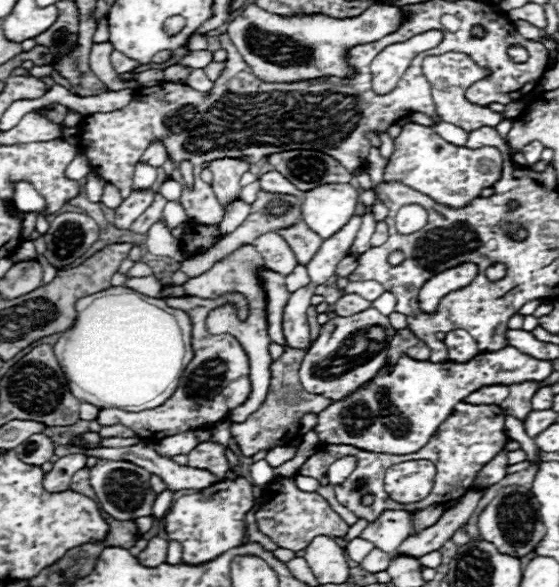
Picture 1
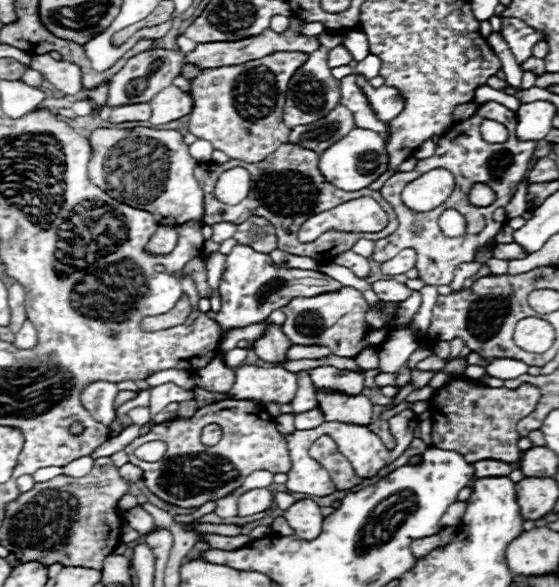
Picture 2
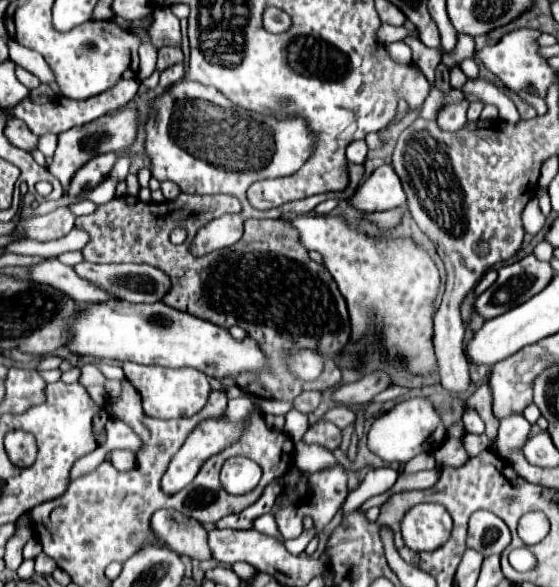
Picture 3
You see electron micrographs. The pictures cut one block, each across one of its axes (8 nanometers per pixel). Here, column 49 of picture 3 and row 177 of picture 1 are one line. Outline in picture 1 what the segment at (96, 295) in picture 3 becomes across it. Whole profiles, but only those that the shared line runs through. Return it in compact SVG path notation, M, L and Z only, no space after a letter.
M276 170L262 174L258 180L260 180L262 190L266 190L266 192L274 192L274 194L294 194L294 196L302 196L304 194L294 184L290 184L290 180L286 180L280 172L276 172Z

